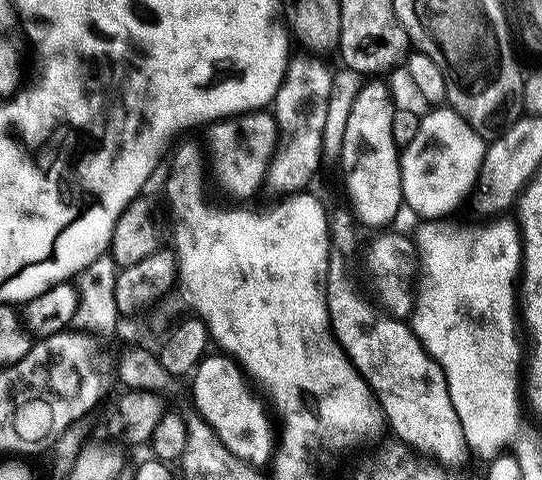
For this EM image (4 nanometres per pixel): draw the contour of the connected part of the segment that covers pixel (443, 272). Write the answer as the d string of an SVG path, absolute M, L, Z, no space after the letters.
M434 218L429 222L422 222L422 225L418 228L418 236L416 235L416 260L422 263L422 277L419 278L418 284L416 280L416 291L412 296L412 311L408 317L408 325L411 331L414 332L416 338L420 341L423 347L426 348L426 352L437 362L440 367L443 368L444 378L448 382L448 394L452 398L452 406L456 409L456 418L460 418L460 426L464 429L464 442L470 447L470 456L476 458L479 456L483 462L491 462L497 459L498 456L503 455L514 444L515 440L519 437L520 424L518 424L518 396L520 400L520 364L518 368L518 362L523 361L524 350L518 346L518 340L514 337L514 320L516 324L516 285L520 280L520 269L522 266L522 238L520 235L520 229L513 219L510 220L490 220L487 224L446 224L450 222L443 222L441 219Z

